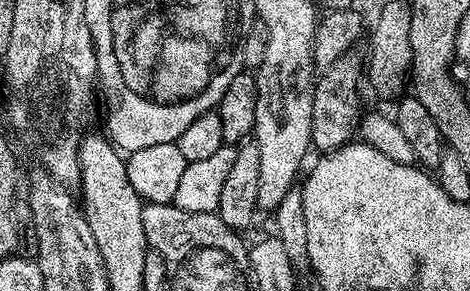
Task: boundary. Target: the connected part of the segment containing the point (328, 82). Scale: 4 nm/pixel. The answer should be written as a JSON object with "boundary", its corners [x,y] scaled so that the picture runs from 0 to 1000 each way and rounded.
{"boundary":[[[764,175],[740,179],[711,227],[687,237],[685,258],[672,278],[668,309],[668,392],[664,395],[664,509],[681,529],[706,522],[713,509],[728,505],[743,491],[760,464],[762,430],[770,412],[766,385],[766,271],[772,278],[779,261],[779,206],[772,189],[764,192]]]}

